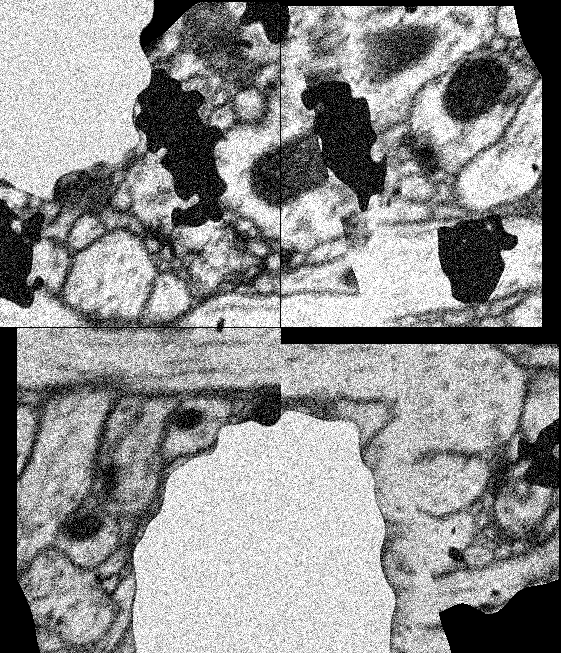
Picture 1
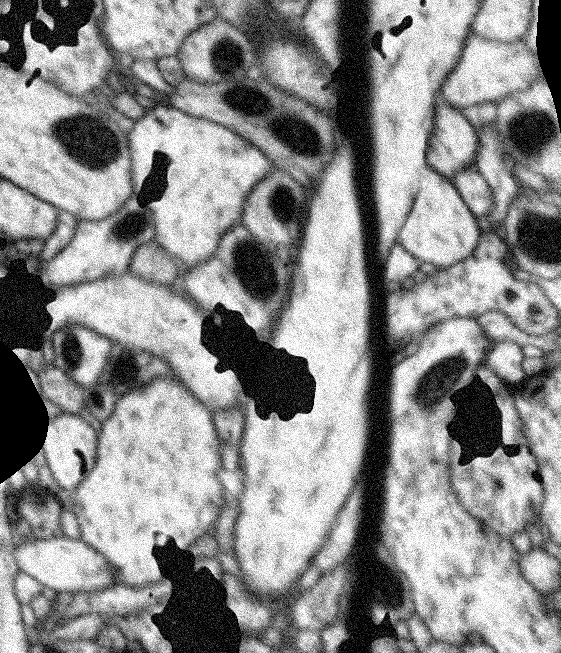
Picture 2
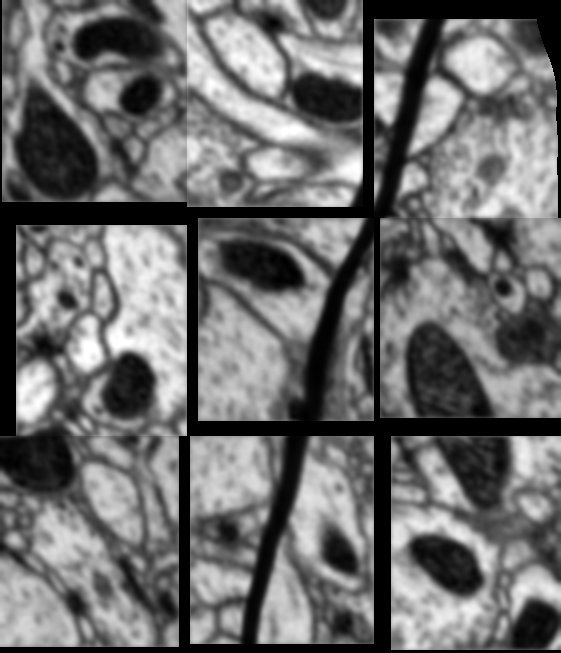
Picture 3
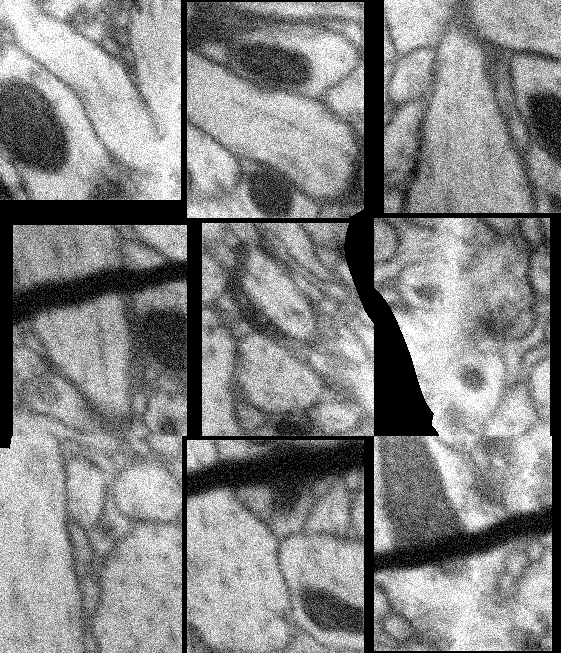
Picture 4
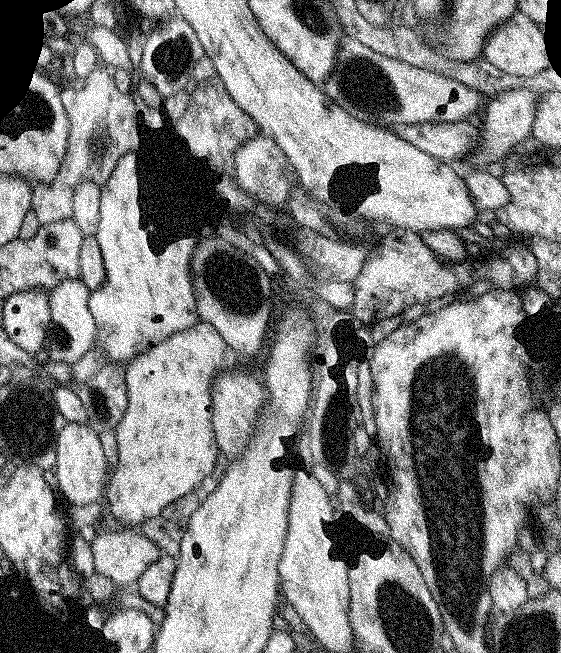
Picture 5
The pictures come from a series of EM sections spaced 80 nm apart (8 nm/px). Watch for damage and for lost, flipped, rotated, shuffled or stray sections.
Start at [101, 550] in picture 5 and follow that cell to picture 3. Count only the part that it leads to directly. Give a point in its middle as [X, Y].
[213, 583]

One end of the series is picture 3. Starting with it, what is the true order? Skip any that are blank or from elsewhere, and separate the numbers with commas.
3, 5, 4, 1, 2

